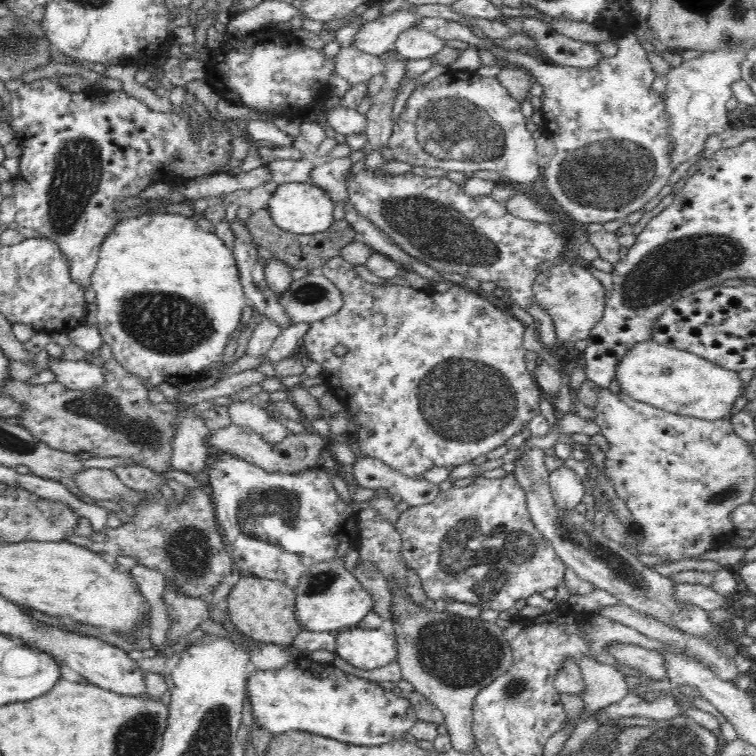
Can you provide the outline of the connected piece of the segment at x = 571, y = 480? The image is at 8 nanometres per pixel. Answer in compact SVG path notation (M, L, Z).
M562 466L549 473L549 485L556 505L564 511L571 511L584 498L584 482L574 470Z

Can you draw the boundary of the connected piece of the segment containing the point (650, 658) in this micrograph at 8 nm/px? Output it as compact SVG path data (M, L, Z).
M627 643L610 644L606 650L626 670L644 674L654 681L663 681L669 678L665 657L656 650L647 650Z

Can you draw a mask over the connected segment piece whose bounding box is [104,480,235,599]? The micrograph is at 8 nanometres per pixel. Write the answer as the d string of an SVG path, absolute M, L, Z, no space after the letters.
M205 481L201 482L203 486L187 489L185 502L177 513L166 514L160 508L142 503L137 510L143 517L122 522L116 528L105 527L104 555L110 559L132 556L138 564L162 572L166 585L170 583L176 591L210 599L224 578L232 574L235 566L226 551L223 532L215 517L212 491Z

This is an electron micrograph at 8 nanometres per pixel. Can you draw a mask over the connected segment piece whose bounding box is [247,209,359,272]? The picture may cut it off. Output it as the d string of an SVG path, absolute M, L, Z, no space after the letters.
M266 209L253 210L252 215L248 218L247 227L258 246L268 249L275 258L283 261L288 267L306 269L309 272L320 270L322 266L327 264L328 260L340 255L340 250L346 244L359 238L348 220L336 220L324 232L309 235L294 234L276 226L271 213Z

